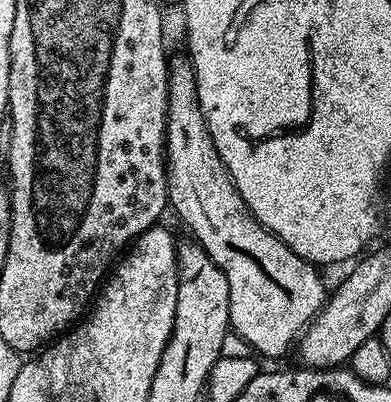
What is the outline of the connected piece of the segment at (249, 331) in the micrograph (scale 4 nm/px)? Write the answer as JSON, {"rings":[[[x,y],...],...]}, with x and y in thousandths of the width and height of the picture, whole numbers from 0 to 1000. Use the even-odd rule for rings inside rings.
{"rings":[[[437,137],[430,149],[425,172],[430,184],[430,274],[425,276],[425,495],[432,515],[445,517],[450,535],[465,545],[465,557],[488,577],[494,595],[532,632],[532,642],[542,642],[542,652],[552,652],[552,662],[563,662],[563,672],[573,682],[573,692],[583,692],[583,741],[588,744],[588,813],[596,833],[609,833],[624,853],[639,866],[652,866],[670,886],[721,886],[731,873],[754,863],[757,848],[783,813],[793,808],[795,796],[824,774],[826,756],[839,744],[839,714],[824,699],[824,687],[811,664],[783,644],[780,634],[749,627],[739,607],[731,607],[716,587],[701,585],[693,570],[683,567],[673,550],[662,547],[652,530],[639,525],[637,507],[624,502],[619,490],[619,470],[606,468],[598,458],[598,440],[578,418],[578,405],[563,393],[552,353],[542,353],[542,333],[537,331],[537,308],[522,303],[522,284],[512,274],[512,254],[506,251],[506,206],[501,204],[501,184],[496,164],[486,157],[473,137]]]}

